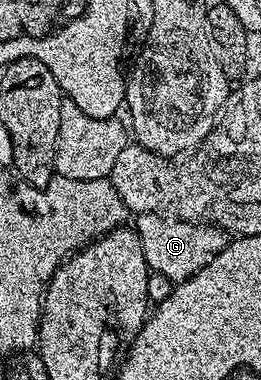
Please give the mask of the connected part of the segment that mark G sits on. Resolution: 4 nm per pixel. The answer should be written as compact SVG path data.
M161 213L137 214L136 232L140 243L144 247L144 259L148 263L151 273L168 275L175 283L187 281L196 271L208 267L220 251L228 244L228 234L224 229L215 225L204 225L193 221L179 221Z

